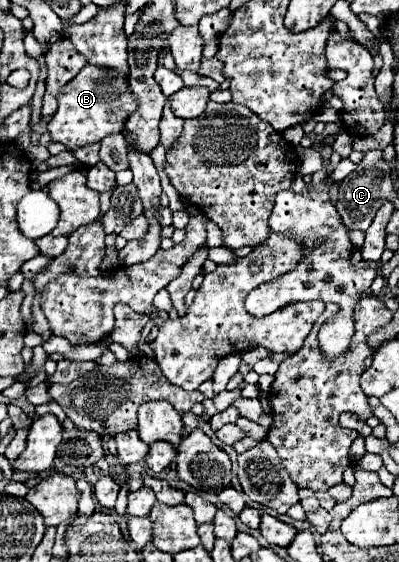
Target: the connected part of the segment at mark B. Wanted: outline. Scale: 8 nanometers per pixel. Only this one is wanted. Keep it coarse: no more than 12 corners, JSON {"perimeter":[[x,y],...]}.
{"perimeter":[[86,65],[48,123],[68,151],[122,131],[134,97],[122,75]]}

